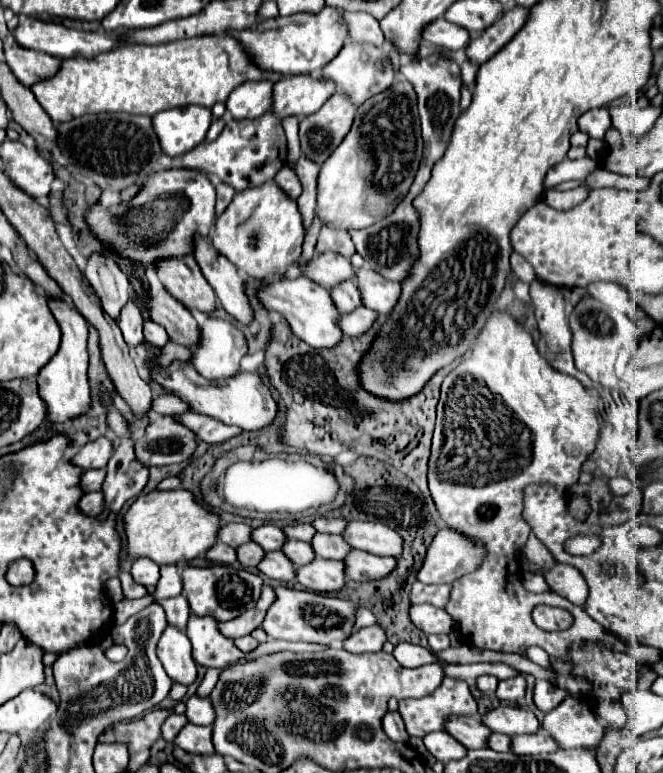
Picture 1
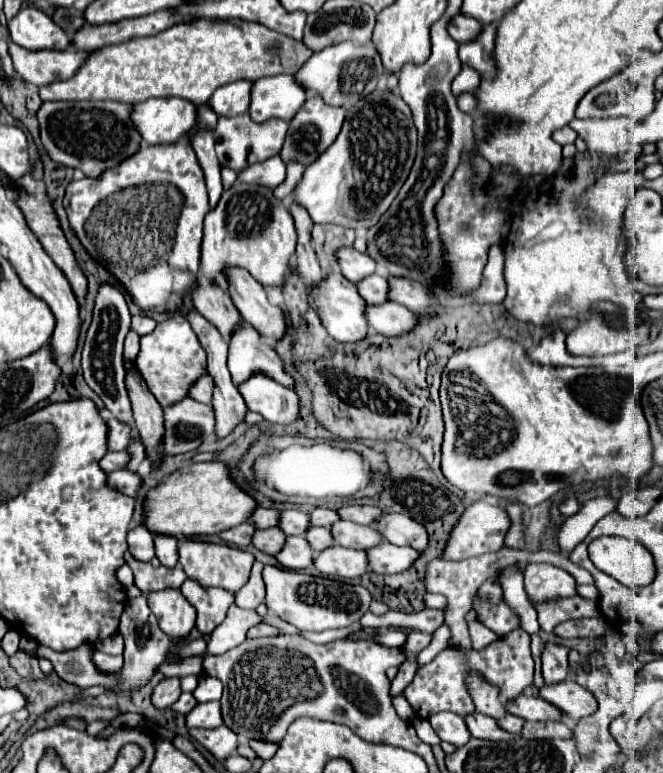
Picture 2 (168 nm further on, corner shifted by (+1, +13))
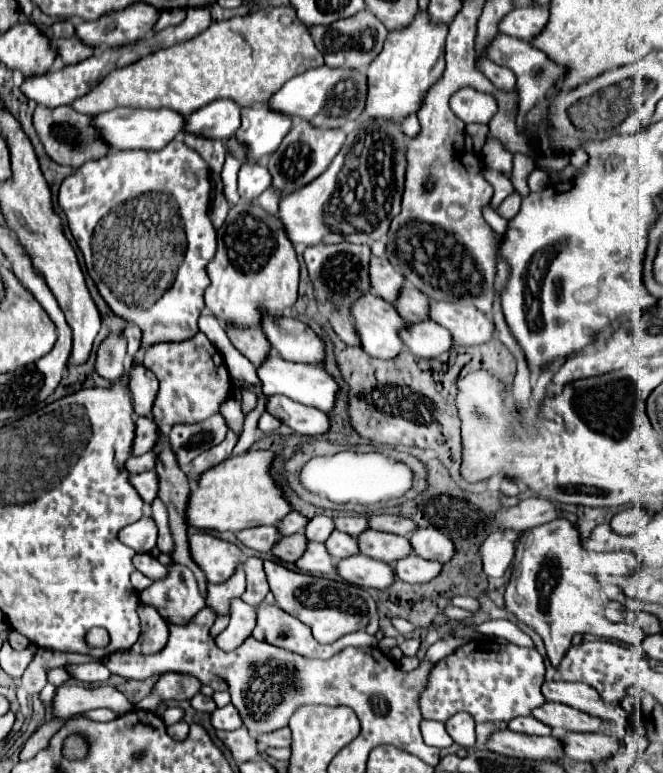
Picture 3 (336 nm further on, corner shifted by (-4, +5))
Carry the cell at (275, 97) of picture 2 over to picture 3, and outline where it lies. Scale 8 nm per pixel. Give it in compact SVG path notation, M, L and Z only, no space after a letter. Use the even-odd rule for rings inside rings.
M259 103L241 109L241 127L235 133L235 139L247 145L247 161L257 163L279 147L289 129L289 117L271 111L265 103Z

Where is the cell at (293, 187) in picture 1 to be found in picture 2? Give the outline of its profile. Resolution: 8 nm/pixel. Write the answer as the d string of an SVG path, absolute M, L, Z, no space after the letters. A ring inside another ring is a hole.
M270 157L264 163L256 163L246 167L242 173L238 173L238 179L244 183L256 183L264 187L278 187L286 179L286 163L282 163L282 157Z

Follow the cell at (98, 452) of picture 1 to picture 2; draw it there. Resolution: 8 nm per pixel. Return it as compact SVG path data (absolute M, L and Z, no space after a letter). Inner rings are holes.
M108 417L108 427L110 427L110 435L108 435L108 451L124 451L126 445L130 443L130 427L118 423L114 417Z

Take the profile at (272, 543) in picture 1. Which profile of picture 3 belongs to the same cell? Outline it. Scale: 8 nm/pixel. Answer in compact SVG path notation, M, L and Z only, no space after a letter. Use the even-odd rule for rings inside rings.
M325 515L313 517L305 527L305 535L309 541L325 541L333 531L335 531L335 523L331 517Z

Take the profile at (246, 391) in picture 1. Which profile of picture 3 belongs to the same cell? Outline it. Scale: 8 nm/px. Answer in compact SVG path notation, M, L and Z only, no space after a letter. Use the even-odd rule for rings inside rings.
M273 395L269 397L267 403L267 411L275 417L279 417L285 425L289 425L293 431L301 433L301 435L323 435L329 431L329 415L297 403L285 395Z

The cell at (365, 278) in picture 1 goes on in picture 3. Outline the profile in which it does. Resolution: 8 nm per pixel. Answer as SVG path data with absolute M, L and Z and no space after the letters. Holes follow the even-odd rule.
M431 303L431 319L453 333L457 345L483 345L495 337L495 325L489 315L463 303Z

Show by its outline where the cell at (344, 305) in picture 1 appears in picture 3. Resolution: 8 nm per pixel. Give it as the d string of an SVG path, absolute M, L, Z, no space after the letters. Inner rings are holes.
M405 283L401 297L397 301L397 311L399 315L409 323L419 323L419 321L427 321L427 307L429 307L429 297L423 295L417 287L411 287L411 283Z

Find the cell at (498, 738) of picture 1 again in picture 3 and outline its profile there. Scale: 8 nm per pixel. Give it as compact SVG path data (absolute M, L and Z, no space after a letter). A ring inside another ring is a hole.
M517 717L509 723L509 729L511 731L517 731L517 733L525 733L525 735L551 735L551 727L547 727L545 723L541 723L539 719L535 717Z

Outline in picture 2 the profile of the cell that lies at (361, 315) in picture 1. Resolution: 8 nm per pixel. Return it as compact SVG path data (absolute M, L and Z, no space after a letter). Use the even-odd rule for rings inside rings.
M386 301L378 307L368 305L366 319L374 331L378 331L382 335L390 335L390 337L410 331L416 323L416 315L410 309L406 309L394 301Z

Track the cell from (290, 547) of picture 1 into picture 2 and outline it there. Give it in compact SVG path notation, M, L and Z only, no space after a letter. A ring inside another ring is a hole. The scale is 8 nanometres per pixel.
M310 527L310 531L306 533L306 541L310 543L312 551L322 551L322 549L332 545L330 529L326 529L326 527Z

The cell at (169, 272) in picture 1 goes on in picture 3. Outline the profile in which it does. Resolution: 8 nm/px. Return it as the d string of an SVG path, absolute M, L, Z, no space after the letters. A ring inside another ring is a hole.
M227 327L227 335L235 345L235 349L239 349L255 367L259 367L259 363L263 363L271 355L271 345L261 327L249 329Z

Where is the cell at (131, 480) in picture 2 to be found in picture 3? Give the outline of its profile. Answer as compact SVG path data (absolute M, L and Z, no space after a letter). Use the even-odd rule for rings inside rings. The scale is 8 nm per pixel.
M145 471L145 473L139 473L139 475L131 475L131 483L147 505L157 497L159 479L157 479L155 471Z

